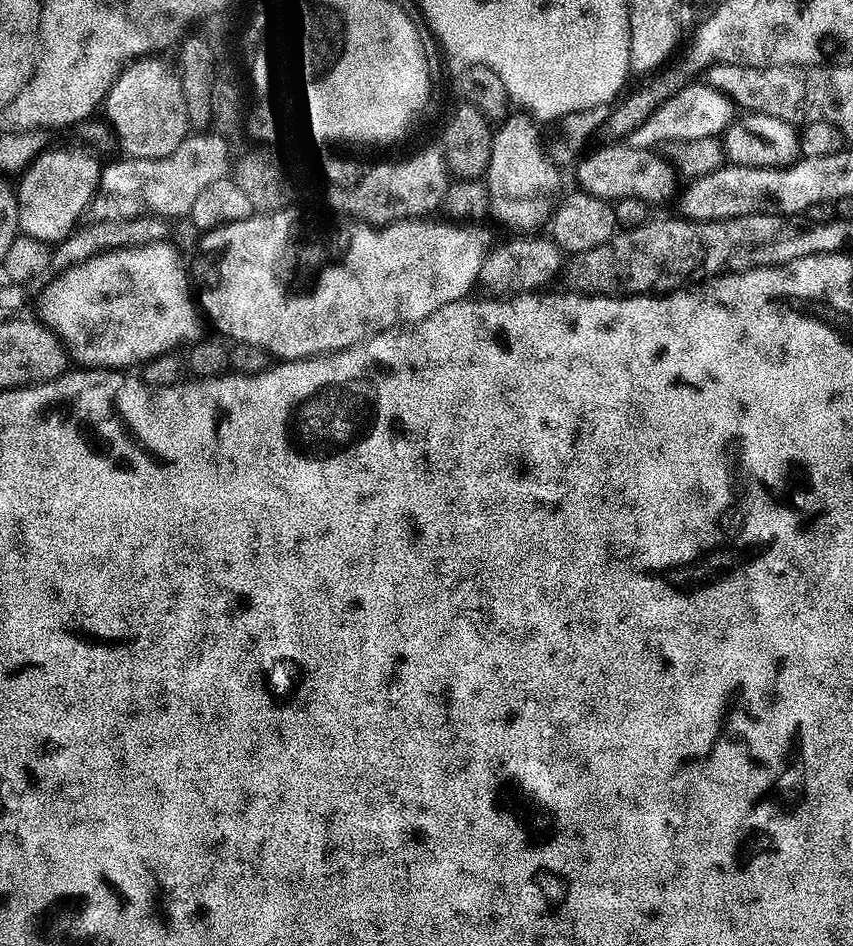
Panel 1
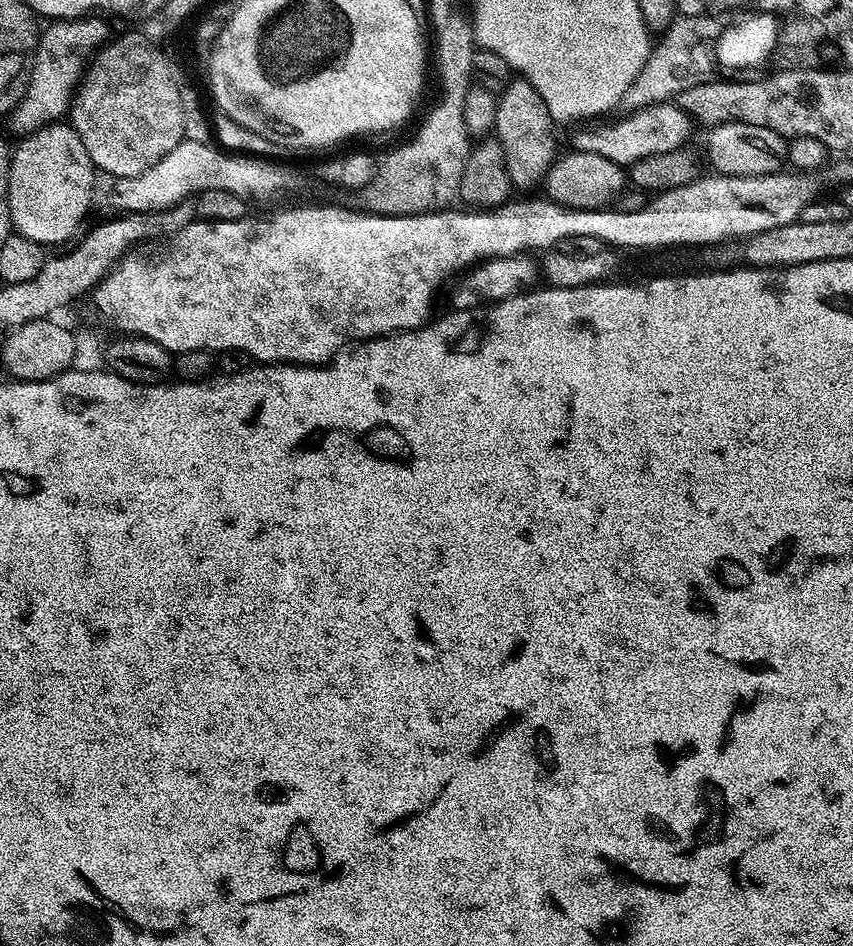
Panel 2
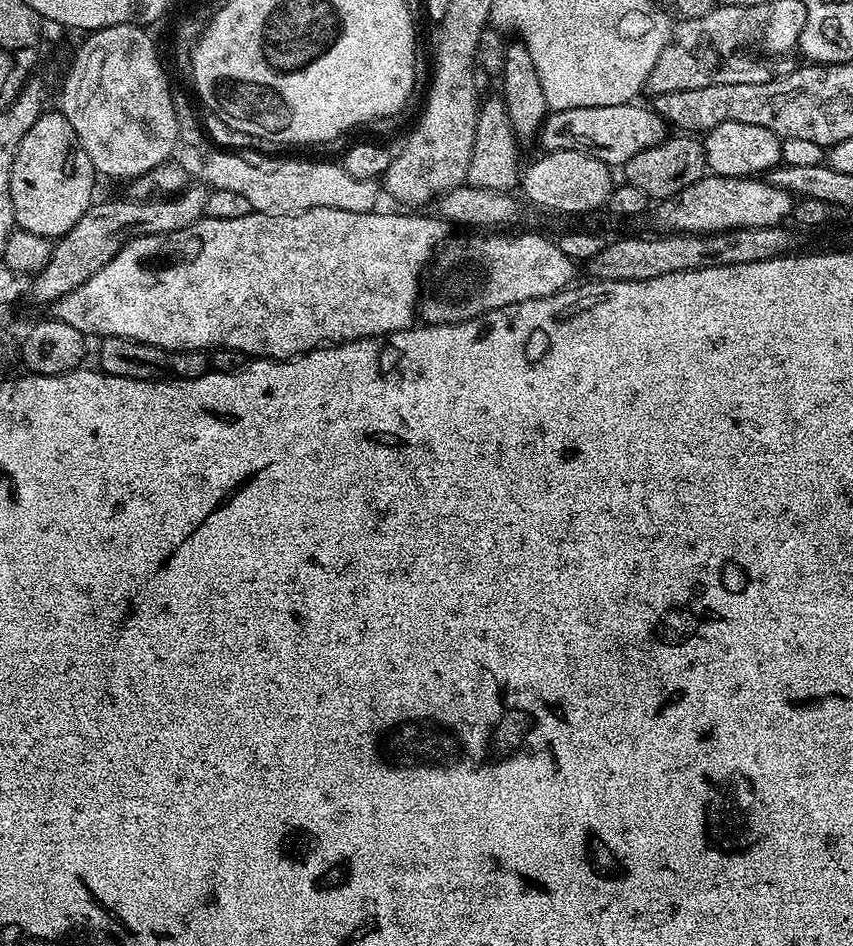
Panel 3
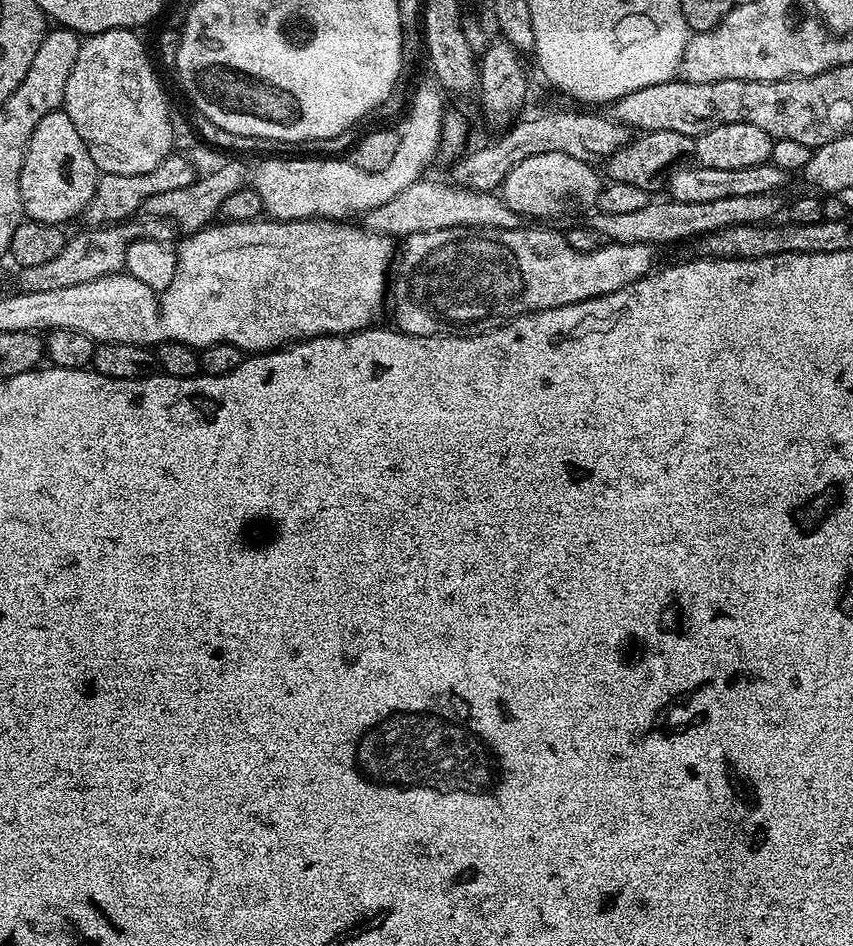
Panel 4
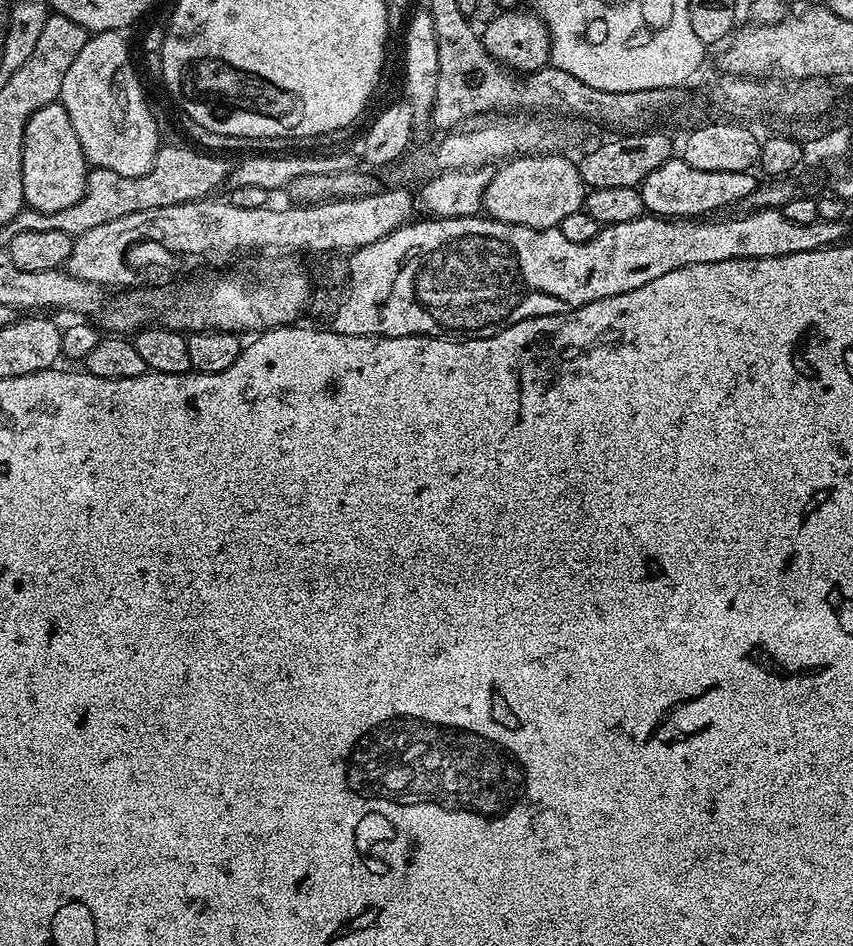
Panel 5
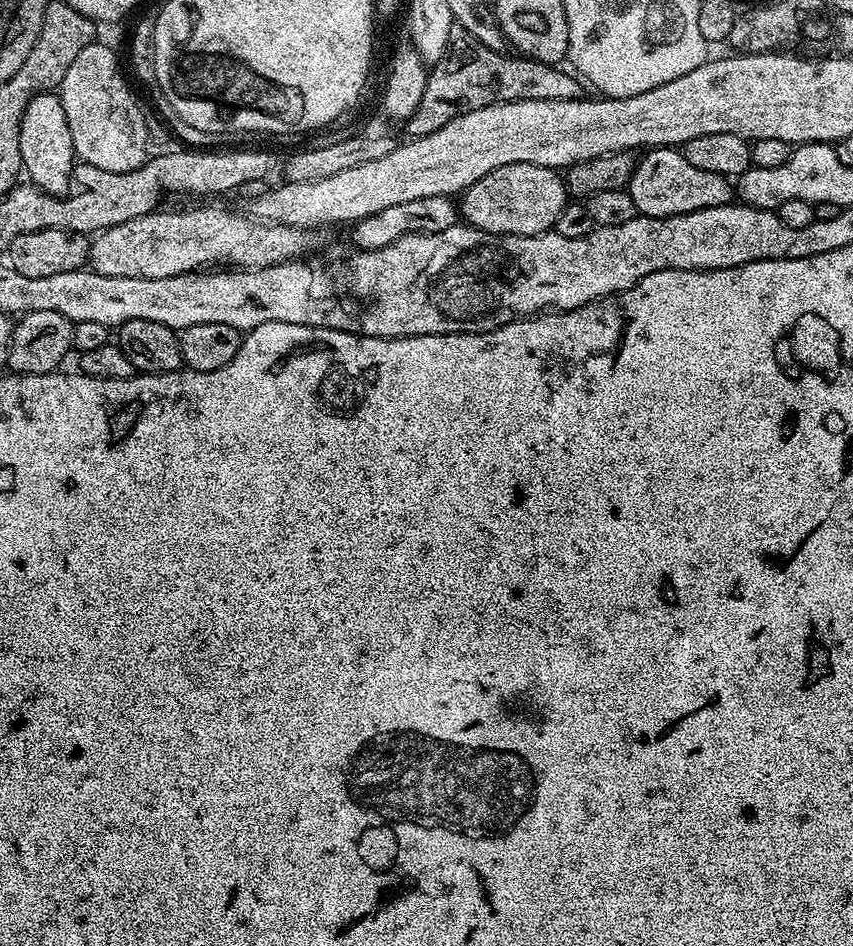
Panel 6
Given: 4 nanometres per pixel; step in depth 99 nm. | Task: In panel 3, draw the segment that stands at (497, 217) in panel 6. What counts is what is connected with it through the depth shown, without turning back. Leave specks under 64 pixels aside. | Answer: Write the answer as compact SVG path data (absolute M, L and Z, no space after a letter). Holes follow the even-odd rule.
M574 150L544 152L529 168L527 165L523 169L518 184L521 189L524 187L522 196L529 205L537 204L552 212L592 212L595 208L603 209L607 205L614 187L612 172L609 165L590 154Z

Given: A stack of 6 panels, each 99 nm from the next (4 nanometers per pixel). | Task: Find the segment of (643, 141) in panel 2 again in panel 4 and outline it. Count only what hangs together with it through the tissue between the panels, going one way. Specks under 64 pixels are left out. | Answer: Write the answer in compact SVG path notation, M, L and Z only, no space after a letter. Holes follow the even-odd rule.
M556 110L554 112L540 112L537 116L526 117L525 120L517 119L511 127L499 135L501 137L494 144L486 144L482 148L474 149L473 152L465 151L459 157L461 160L452 168L451 183L457 184L459 188L469 188L479 192L496 192L503 185L506 174L510 174L510 170L514 170L514 166L518 166L518 162L526 162L526 158L534 158L534 154L570 154L570 158L596 162L599 156L607 158L614 150L618 150L622 145L628 143L630 139L629 128L618 123L617 120L613 120L611 115L599 116L596 113L599 111L596 110L580 111L584 112Z

